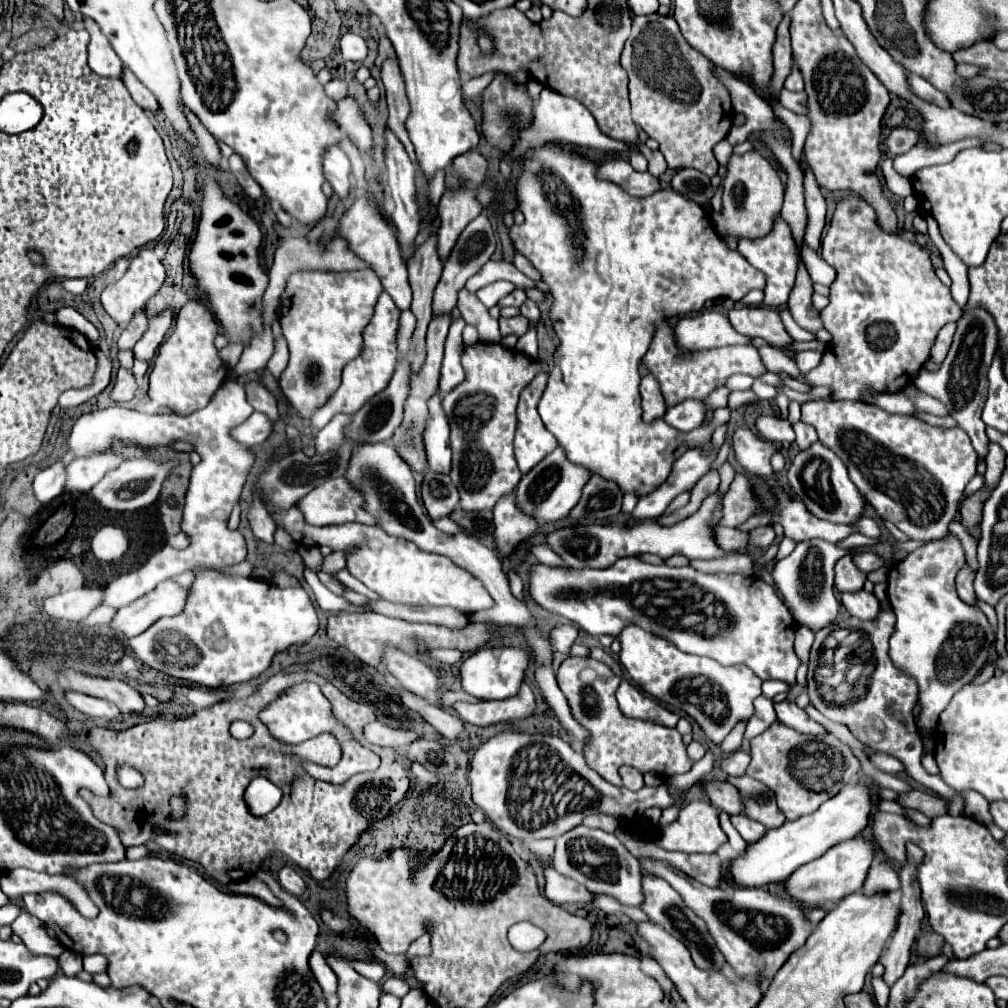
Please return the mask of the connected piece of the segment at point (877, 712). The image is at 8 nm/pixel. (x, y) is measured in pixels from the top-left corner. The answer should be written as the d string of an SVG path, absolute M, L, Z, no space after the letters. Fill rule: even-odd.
M892 609L888 611L880 611L878 619L874 619L874 623L862 623L860 619L850 617L842 629L836 629L834 633L826 633L826 629L816 633L816 641L810 649L810 667L808 667L808 695L810 695L810 703L816 707L816 701L824 701L824 697L818 691L818 681L814 681L814 673L820 667L820 655L830 647L826 639L836 639L834 647L842 649L842 657L848 663L856 663L856 673L862 671L860 675L868 675L868 685L866 685L866 697L862 697L860 701L856 701L854 705L828 705L826 703L826 715L830 721L842 723L850 729L850 733L864 745L868 745L874 751L882 751L888 755L898 757L906 771L910 773L910 777L914 777L918 783L930 787L932 791L940 793L946 799L954 799L958 793L948 787L940 777L928 775L926 769L922 767L920 759L924 755L924 747L922 747L922 739L916 733L916 723L914 723L914 705L918 701L918 685L914 683L914 679L910 679L908 675L904 675L902 671L898 671L898 667L892 663L890 655L888 655L888 639L894 631L894 623L896 617L892 613Z

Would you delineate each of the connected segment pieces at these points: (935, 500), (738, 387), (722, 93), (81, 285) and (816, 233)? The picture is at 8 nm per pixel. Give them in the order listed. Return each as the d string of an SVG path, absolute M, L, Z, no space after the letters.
M822 399L822 401L812 401L812 403L804 403L801 405L801 417L802 423L808 423L816 429L818 433L818 439L822 445L830 447L846 465L848 473L850 473L850 479L854 481L854 485L860 489L860 493L866 497L866 501L876 509L878 517L882 517L884 521L890 521L894 523L900 531L906 533L911 540L916 541L930 541L930 539L940 539L948 533L948 525L950 521L956 517L958 513L958 507L960 507L960 501L962 501L962 493L964 493L964 487L968 485L968 481L976 475L976 465L978 465L978 455L974 455L974 447L970 443L970 437L960 429L960 427L954 427L954 429L940 429L940 427L932 427L928 423L924 423L922 419L916 419L916 417L908 417L908 415L892 415L892 413L886 413L882 411L880 407L874 407L874 405L868 405L868 403L862 403L862 401L832 401L832 399Z
M734 375L734 377L728 379L726 387L732 389L732 391L744 391L744 389L750 389L754 381L756 379L754 377L748 377L748 375Z
M652 13L644 17L632 17L632 33L622 51L620 65L630 77L632 119L646 131L648 137L660 143L660 151L666 157L668 167L694 167L708 177L714 177L718 171L718 161L712 149L728 135L734 119L730 93L714 75L712 61L688 45L672 15L662 17Z
M64 279L62 281L62 287L66 291L70 291L70 293L74 293L74 295L80 295L86 289L86 281L84 279Z
M806 171L804 177L804 189L806 189L806 213L808 213L808 223L806 223L806 235L804 241L808 247L818 249L820 247L820 237L824 229L824 217L826 217L826 201L820 193L820 187L814 181L812 171Z

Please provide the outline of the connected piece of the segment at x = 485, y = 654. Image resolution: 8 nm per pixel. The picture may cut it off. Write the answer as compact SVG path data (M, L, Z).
M484 647L478 653L472 653L460 669L462 675L462 687L466 693L492 701L492 699L508 699L510 695L516 695L520 689L520 683L524 681L524 673L528 669L532 655L526 647Z

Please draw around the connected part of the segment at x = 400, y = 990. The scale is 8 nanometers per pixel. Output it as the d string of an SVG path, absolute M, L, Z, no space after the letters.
M388 979L388 981L382 985L382 991L384 991L384 993L390 993L390 995L396 995L396 997L402 999L402 997L410 991L410 987L408 987L408 983L402 981L402 979Z

